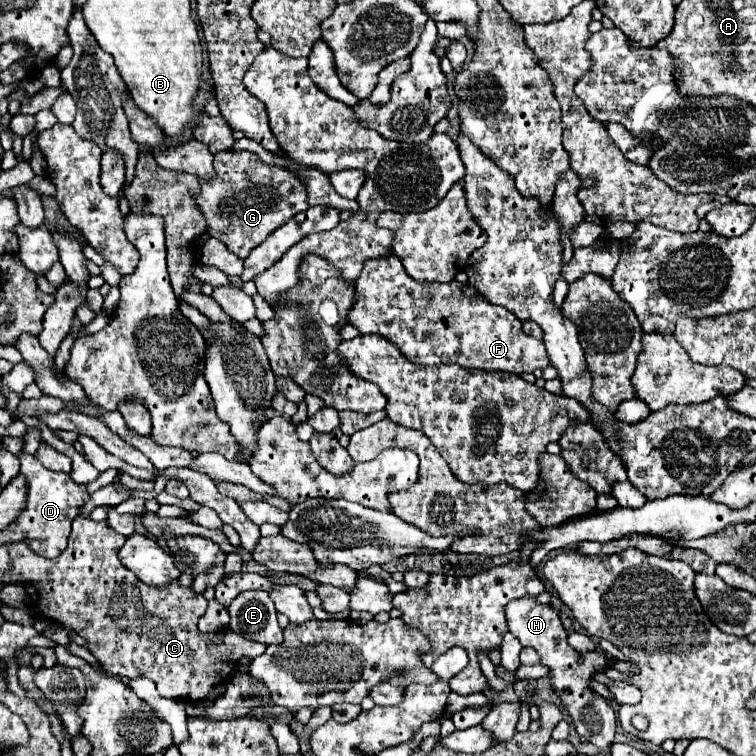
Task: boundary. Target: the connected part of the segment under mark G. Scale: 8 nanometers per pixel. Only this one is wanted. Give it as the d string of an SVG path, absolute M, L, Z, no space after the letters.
M221 151L215 155L213 165L215 175L211 179L199 177L201 189L195 193L195 201L207 221L207 233L227 245L239 259L247 259L251 249L261 245L267 235L309 209L307 189L299 175L285 167L267 165L251 151Z

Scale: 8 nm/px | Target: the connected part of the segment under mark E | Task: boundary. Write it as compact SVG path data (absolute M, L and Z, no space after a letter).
M243 591L227 607L231 631L265 645L283 643L283 629L267 591Z

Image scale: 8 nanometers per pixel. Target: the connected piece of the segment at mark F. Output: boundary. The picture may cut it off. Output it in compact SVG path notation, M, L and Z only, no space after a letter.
M387 255L379 259L367 259L363 263L361 275L357 277L357 299L353 309L349 311L349 323L357 327L363 335L377 333L401 347L403 355L417 365L441 365L441 363L457 363L467 369L481 371L507 371L513 375L521 375L525 371L545 369L549 365L549 357L545 353L545 345L539 339L531 339L521 329L521 321L507 309L489 303L475 287L469 283L449 281L449 283L419 283L413 281L397 255Z

